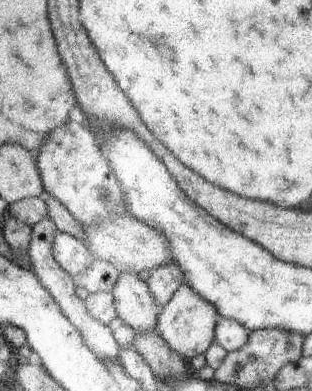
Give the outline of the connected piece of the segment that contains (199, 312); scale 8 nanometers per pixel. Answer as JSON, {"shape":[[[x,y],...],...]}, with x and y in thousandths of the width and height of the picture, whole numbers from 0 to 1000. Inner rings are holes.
{"shape":[[[603,721],[580,731],[561,760],[522,788],[500,849],[519,857],[567,903],[606,921],[631,908],[660,908],[692,875],[702,813],[696,785]]]}

